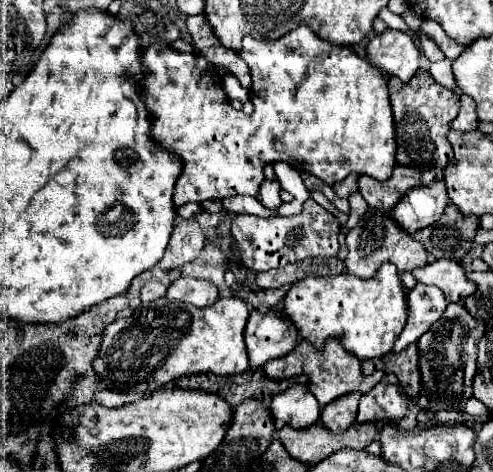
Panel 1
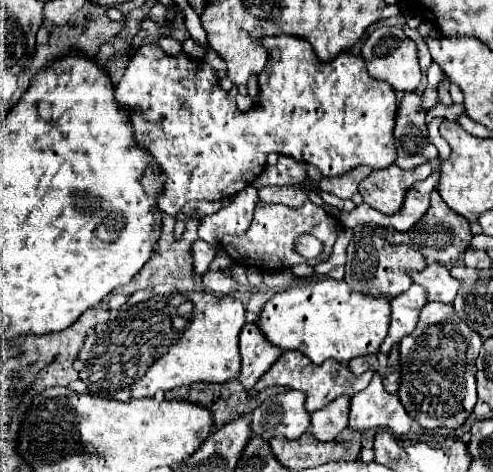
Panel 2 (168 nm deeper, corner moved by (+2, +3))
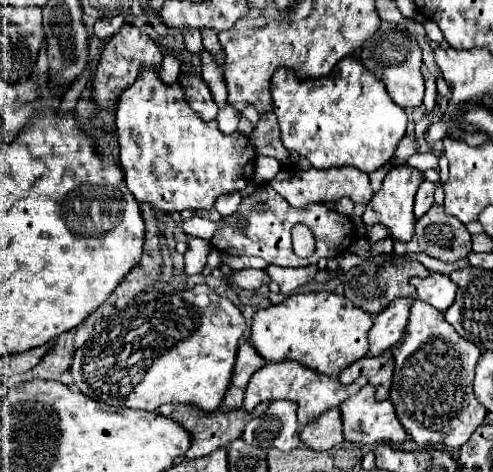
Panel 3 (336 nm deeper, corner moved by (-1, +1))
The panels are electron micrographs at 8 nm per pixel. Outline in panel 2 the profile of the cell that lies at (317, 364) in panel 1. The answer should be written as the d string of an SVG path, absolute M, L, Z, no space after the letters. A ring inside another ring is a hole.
M288 351L288 353L280 355L280 359L264 373L264 377L260 377L260 381L250 391L254 391L254 395L256 395L260 389L272 387L272 385L284 385L284 387L298 389L306 395L306 409L312 413L312 411L326 407L330 401L334 401L340 395L352 397L354 393L366 389L372 375L374 375L374 371L366 371L366 373L362 373L362 377L356 377L348 369L348 365L340 363L340 361L324 361L324 365L312 365L312 361L308 361L308 357L304 357L302 353Z

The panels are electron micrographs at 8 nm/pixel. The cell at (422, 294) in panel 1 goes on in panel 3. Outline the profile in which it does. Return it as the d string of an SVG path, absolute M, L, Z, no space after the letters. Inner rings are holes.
M407 297L395 299L395 303L391 303L391 307L387 307L387 311L373 317L373 325L369 331L369 353L367 355L377 357L401 339L401 335L407 327L411 303L413 303L413 299L407 299Z

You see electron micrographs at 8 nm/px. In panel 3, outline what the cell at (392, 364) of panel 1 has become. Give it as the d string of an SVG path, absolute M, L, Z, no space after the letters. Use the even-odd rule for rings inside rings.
M385 351L379 357L363 357L357 359L357 363L351 363L351 367L343 369L339 373L339 381L343 385L353 383L359 375L367 375L369 383L375 387L375 399L383 401L389 397L391 379L393 379L393 355Z

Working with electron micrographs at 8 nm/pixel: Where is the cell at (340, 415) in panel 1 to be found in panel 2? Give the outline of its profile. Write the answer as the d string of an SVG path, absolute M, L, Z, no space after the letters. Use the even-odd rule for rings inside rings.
M338 397L332 405L318 409L312 413L310 431L320 441L332 441L336 435L348 427L348 413L350 413L350 397Z

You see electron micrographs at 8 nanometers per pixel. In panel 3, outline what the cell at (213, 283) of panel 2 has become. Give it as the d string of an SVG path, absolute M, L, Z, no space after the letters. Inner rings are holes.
M241 269L233 275L233 279L229 279L229 283L239 285L239 287L249 289L249 291L259 289L263 283L269 283L269 281L271 281L271 277L263 269Z

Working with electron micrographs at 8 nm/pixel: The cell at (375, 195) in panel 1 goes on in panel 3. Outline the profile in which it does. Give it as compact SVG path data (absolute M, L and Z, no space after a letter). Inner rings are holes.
M401 165L395 167L387 173L383 187L373 195L373 199L367 203L365 215L363 215L363 223L367 227L373 227L375 223L385 225L391 231L391 239L393 241L409 241L413 237L415 231L415 215L413 215L413 197L417 187L423 181L423 173L409 167L409 165Z

